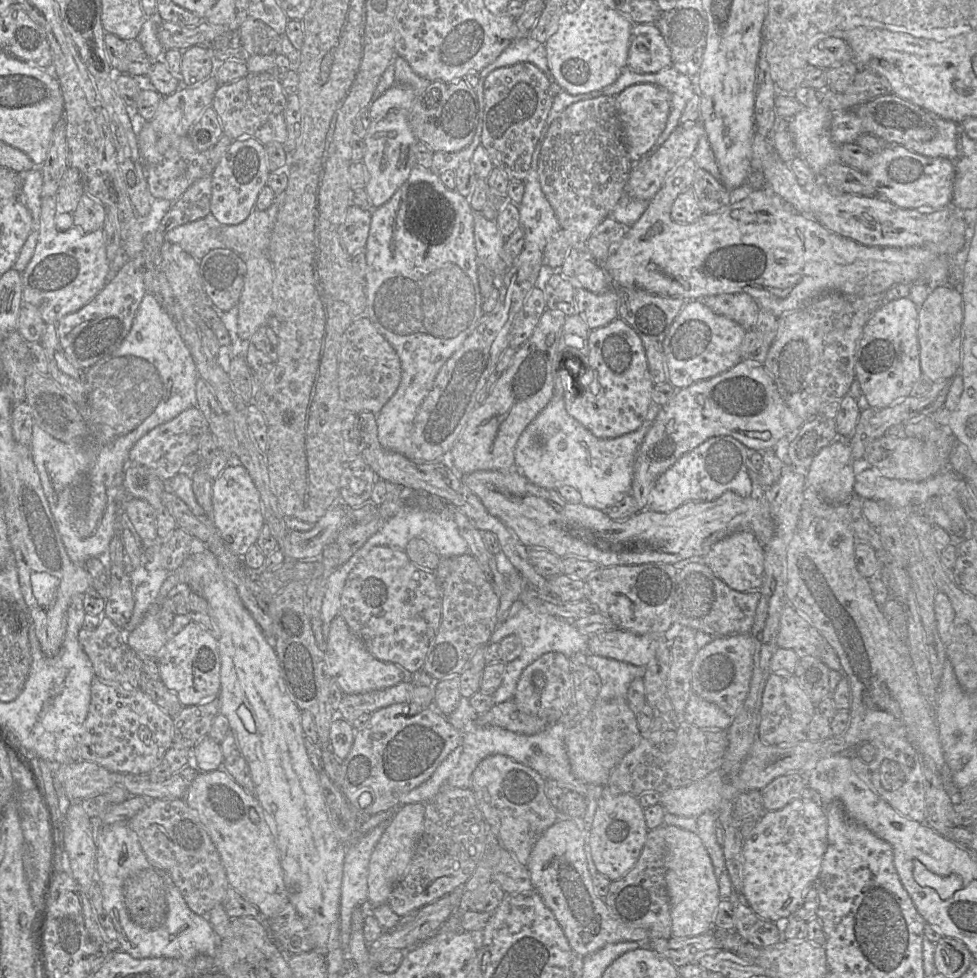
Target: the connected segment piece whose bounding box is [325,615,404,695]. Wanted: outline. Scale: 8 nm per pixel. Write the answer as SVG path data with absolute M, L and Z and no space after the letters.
M341 615L336 616L330 624L325 654L328 672L345 695L382 690L404 681L402 668L394 663L383 662L374 657L361 639L350 630Z

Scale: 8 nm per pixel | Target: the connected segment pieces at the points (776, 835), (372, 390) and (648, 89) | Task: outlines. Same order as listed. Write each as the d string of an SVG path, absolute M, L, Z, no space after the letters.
M800 797L780 810L764 811L752 832L743 840L742 899L760 918L784 922L795 912L809 887L815 884L826 849L827 814L818 801Z
M361 316L355 319L343 335L338 366L339 396L348 413L372 412L377 415L397 390L401 373L401 363L394 348L377 331L368 318Z
M642 83L629 86L615 97L625 133L625 143L630 158L635 163L654 146L664 131L671 108L671 96L663 87Z

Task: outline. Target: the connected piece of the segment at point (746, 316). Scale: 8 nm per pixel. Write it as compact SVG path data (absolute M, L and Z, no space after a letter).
M728 293L701 299L714 313L734 320L746 331L754 330L760 307L747 293Z

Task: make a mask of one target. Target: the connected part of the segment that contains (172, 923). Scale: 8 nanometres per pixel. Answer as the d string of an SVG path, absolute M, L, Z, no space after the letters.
M91 819L91 823L96 845L96 880L101 886L103 907L117 931L120 950L138 959L214 956L220 939L210 921L194 913L171 877L149 862L138 835L127 824L101 825L99 819Z

